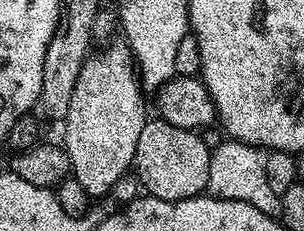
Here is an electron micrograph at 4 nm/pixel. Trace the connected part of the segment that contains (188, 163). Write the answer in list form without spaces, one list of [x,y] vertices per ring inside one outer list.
[[[151,118],[139,134],[133,168],[148,195],[161,201],[185,201],[207,190],[207,178],[212,175],[212,151],[205,146],[200,133]]]

